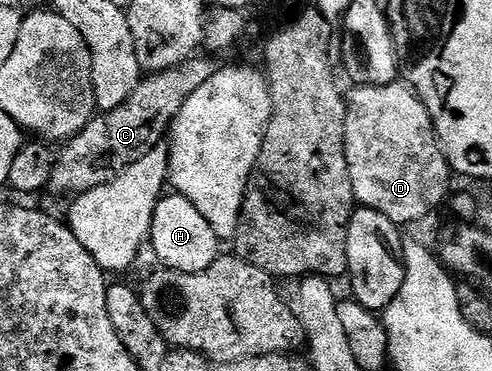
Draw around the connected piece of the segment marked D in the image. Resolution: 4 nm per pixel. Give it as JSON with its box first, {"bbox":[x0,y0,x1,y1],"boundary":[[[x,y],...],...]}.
{"bbox":[343,82,453,226],"boundary":[[[392,82],[390,84],[361,84],[352,87],[352,92],[349,91],[345,96],[345,103],[347,105],[347,113],[345,113],[345,122],[343,129],[345,130],[345,158],[349,162],[349,178],[353,182],[353,194],[356,201],[362,207],[372,208],[381,214],[385,214],[385,218],[389,218],[396,226],[404,226],[403,224],[415,224],[418,220],[423,220],[430,214],[434,208],[444,207],[445,201],[448,199],[449,193],[452,191],[451,179],[453,173],[449,162],[445,158],[445,154],[441,150],[439,140],[435,136],[435,127],[429,118],[429,112],[425,110],[425,106],[419,100],[417,93],[412,88],[407,87],[403,82]]]}

